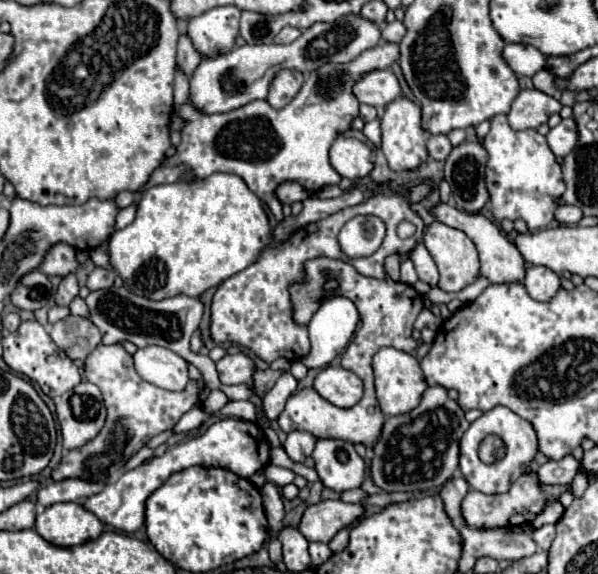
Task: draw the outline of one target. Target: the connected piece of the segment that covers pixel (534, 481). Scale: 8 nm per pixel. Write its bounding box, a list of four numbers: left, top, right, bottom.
[462,473,570,529]

